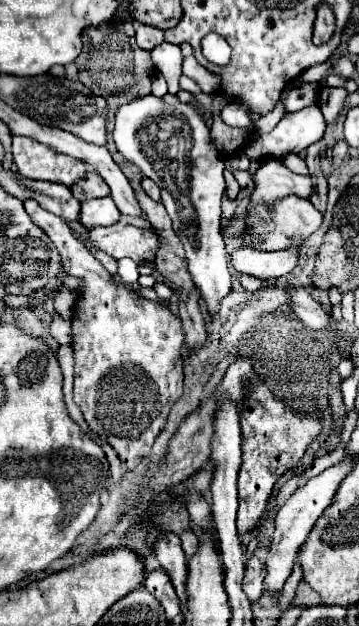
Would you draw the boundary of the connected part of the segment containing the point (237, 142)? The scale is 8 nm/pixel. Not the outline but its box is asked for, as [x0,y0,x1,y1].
[212,95,254,155]

